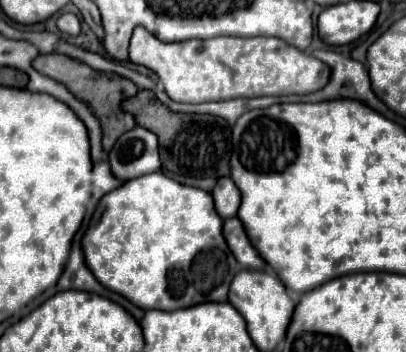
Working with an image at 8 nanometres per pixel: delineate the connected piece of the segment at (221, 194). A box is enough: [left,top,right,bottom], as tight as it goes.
[212,177,240,219]

